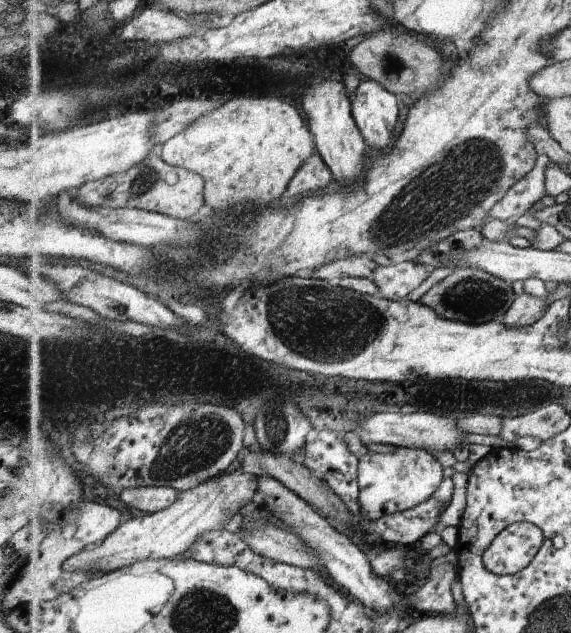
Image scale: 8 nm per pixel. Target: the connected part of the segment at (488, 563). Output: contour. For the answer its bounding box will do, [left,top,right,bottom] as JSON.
[483,521,544,575]

